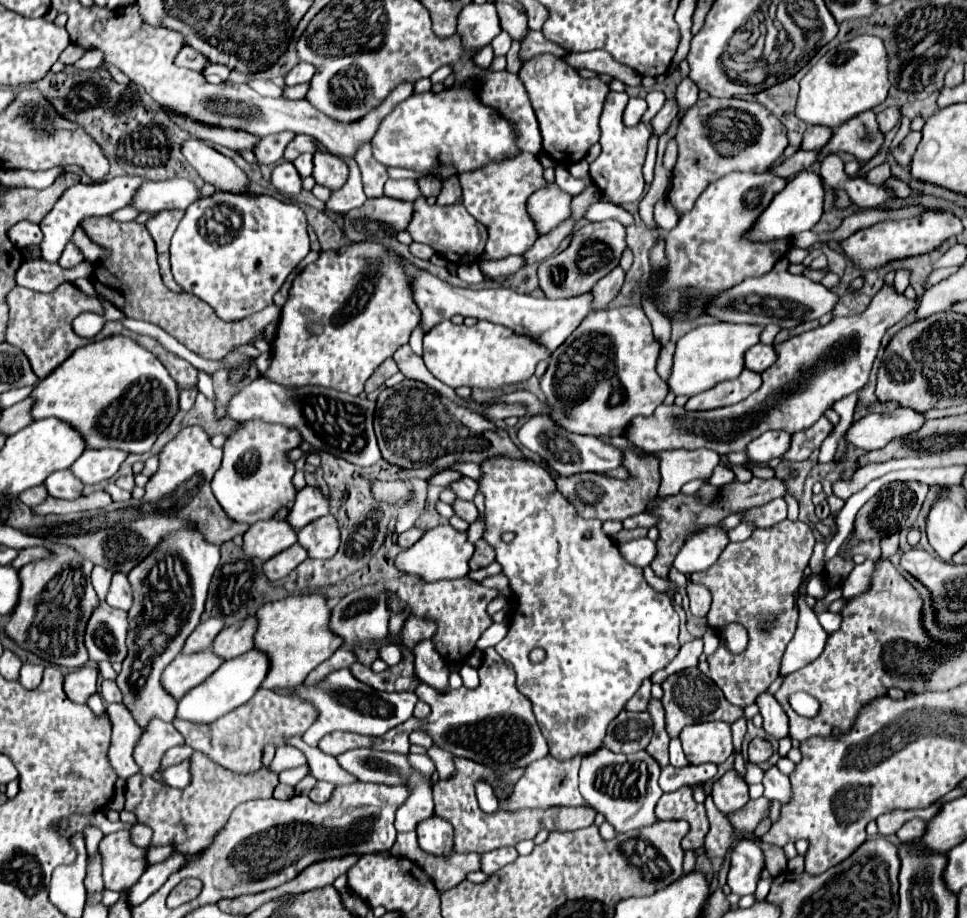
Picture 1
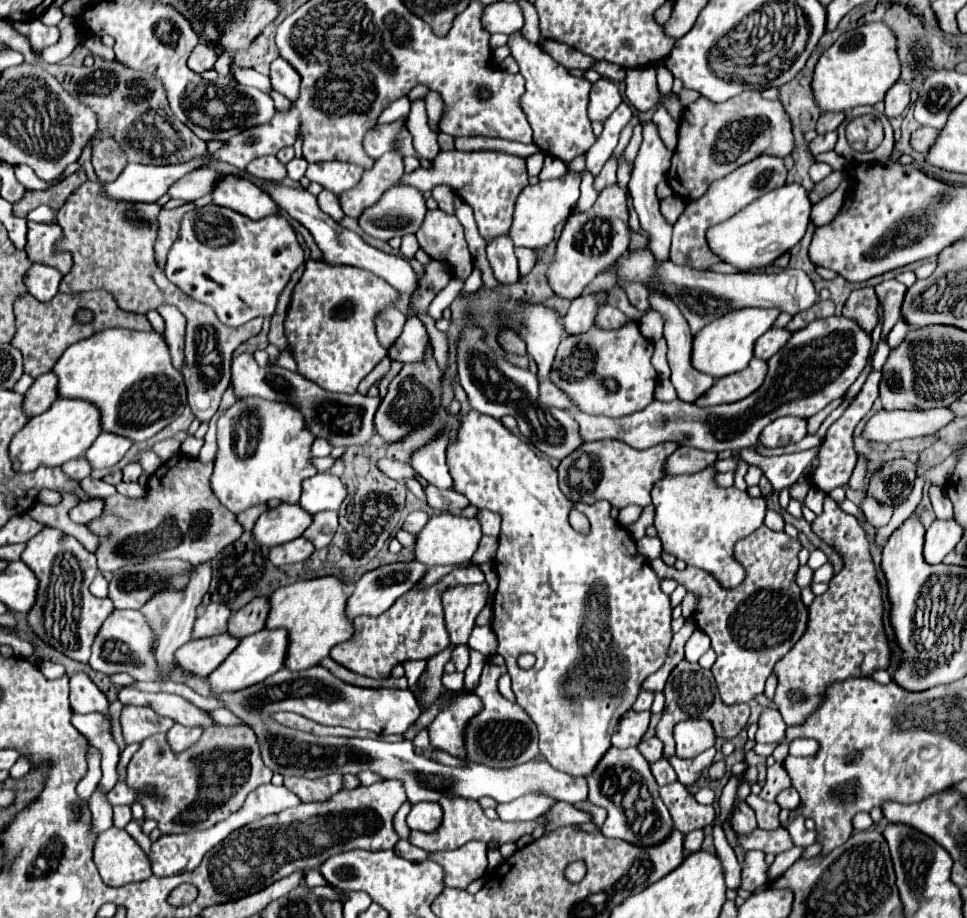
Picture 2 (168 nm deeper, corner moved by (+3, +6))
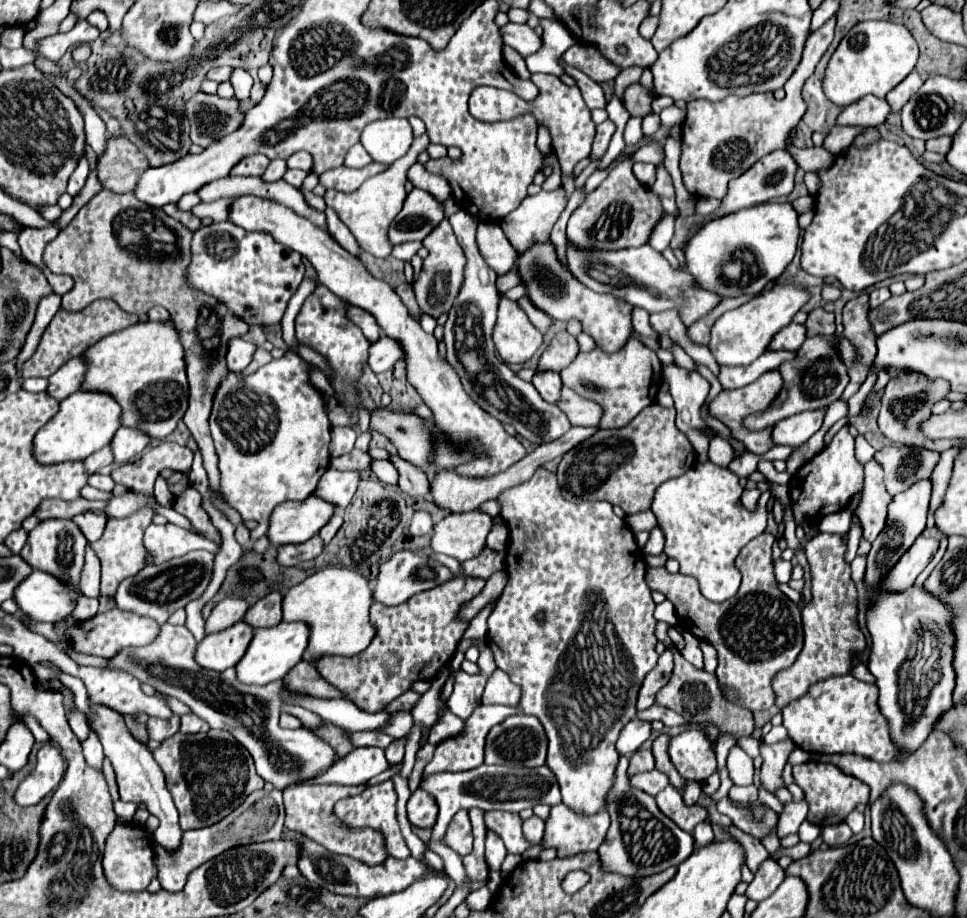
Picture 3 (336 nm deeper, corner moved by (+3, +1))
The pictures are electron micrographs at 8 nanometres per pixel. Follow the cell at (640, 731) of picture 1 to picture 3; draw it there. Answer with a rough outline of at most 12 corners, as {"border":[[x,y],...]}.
{"border":[[631,719],[617,739],[619,755],[631,755],[651,735],[651,723]]}

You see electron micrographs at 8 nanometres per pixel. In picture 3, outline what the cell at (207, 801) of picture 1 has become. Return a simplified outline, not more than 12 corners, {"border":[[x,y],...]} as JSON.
{"border":[[229,731],[175,733],[153,759],[183,831],[265,781]]}

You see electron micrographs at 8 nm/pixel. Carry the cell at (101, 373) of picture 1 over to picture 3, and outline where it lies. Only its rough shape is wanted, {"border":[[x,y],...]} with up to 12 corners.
{"border":[[173,323],[115,331],[83,353],[81,389],[121,425],[165,439],[187,411]]}

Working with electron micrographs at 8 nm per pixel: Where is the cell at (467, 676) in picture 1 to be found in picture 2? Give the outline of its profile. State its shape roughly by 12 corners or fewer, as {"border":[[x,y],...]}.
{"border":[[461,672],[443,674],[443,690],[453,692],[463,688]]}

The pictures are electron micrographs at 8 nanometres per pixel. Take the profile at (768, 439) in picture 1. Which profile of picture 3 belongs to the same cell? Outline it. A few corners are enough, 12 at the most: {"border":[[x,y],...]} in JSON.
{"border":[[825,409],[797,413],[771,431],[775,445],[803,445]]}

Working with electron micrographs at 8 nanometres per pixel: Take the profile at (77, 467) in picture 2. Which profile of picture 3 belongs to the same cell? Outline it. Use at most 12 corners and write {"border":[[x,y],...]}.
{"border":[[109,447],[83,461],[89,475],[113,463]]}

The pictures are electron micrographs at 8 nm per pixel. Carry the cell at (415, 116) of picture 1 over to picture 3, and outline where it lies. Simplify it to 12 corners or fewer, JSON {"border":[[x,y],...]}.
{"border":[[361,143],[345,157],[347,167],[365,167],[373,161]]}

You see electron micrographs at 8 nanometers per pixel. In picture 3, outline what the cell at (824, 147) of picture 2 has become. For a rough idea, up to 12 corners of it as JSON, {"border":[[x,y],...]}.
{"border":[[833,127],[823,147],[839,155],[863,127]]}

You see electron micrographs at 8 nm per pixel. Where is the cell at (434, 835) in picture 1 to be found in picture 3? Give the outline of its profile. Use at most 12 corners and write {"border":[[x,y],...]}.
{"border":[[417,789],[407,803],[411,825],[433,829],[435,799]]}

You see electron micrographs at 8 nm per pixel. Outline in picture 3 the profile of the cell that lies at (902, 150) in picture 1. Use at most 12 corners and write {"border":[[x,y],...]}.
{"border":[[935,137],[925,141],[927,151],[945,155],[951,137]]}

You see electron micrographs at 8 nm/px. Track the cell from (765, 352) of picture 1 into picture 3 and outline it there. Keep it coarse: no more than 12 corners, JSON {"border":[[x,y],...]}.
{"border":[[789,323],[771,339],[767,351],[797,351],[805,327]]}

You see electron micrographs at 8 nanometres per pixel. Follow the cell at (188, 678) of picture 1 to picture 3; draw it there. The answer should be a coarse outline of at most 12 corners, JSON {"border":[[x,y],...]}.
{"border":[[239,621],[197,643],[195,661],[225,671],[241,661],[253,629]]}

